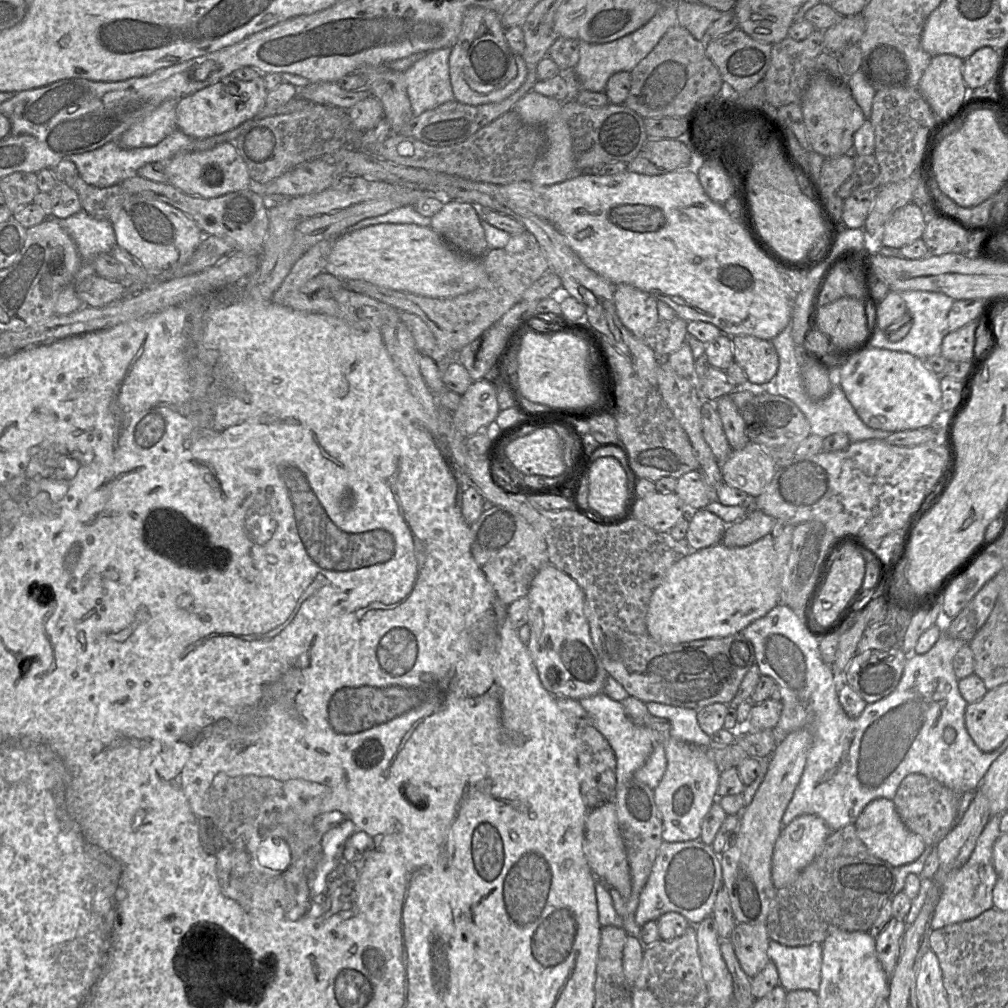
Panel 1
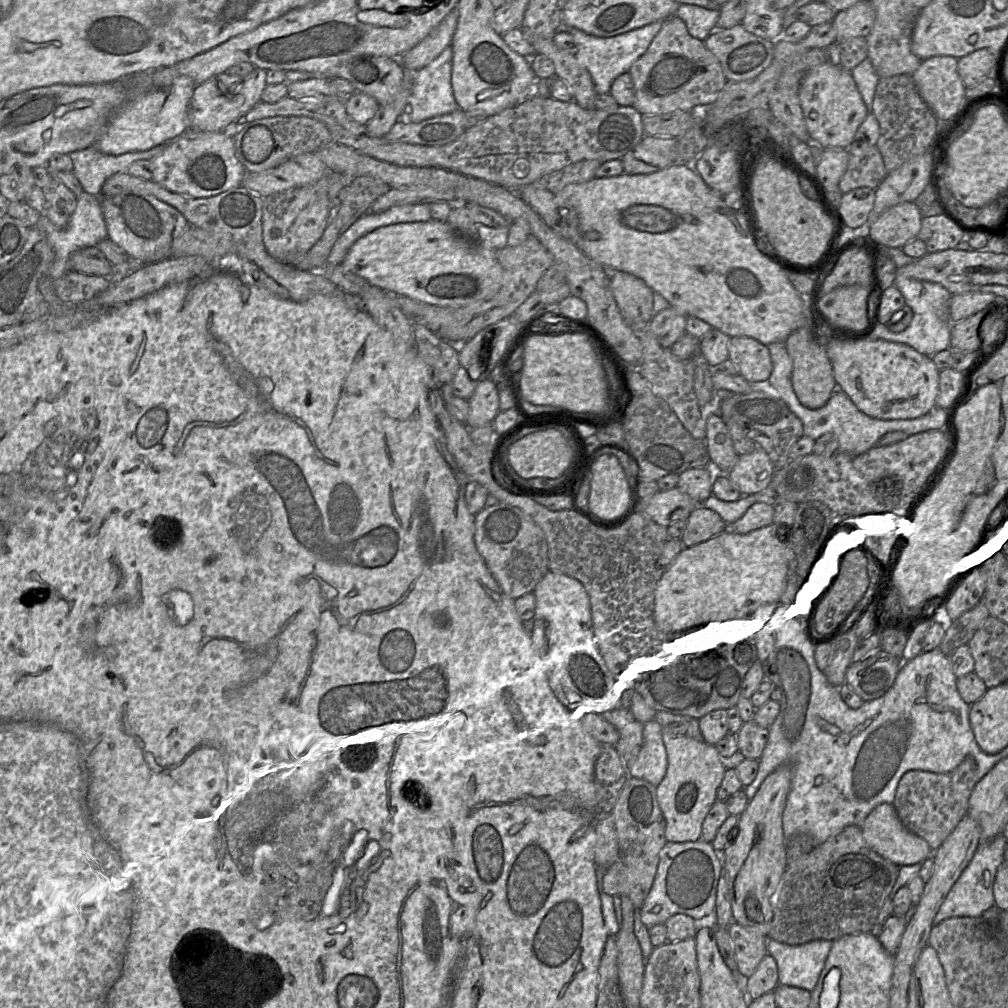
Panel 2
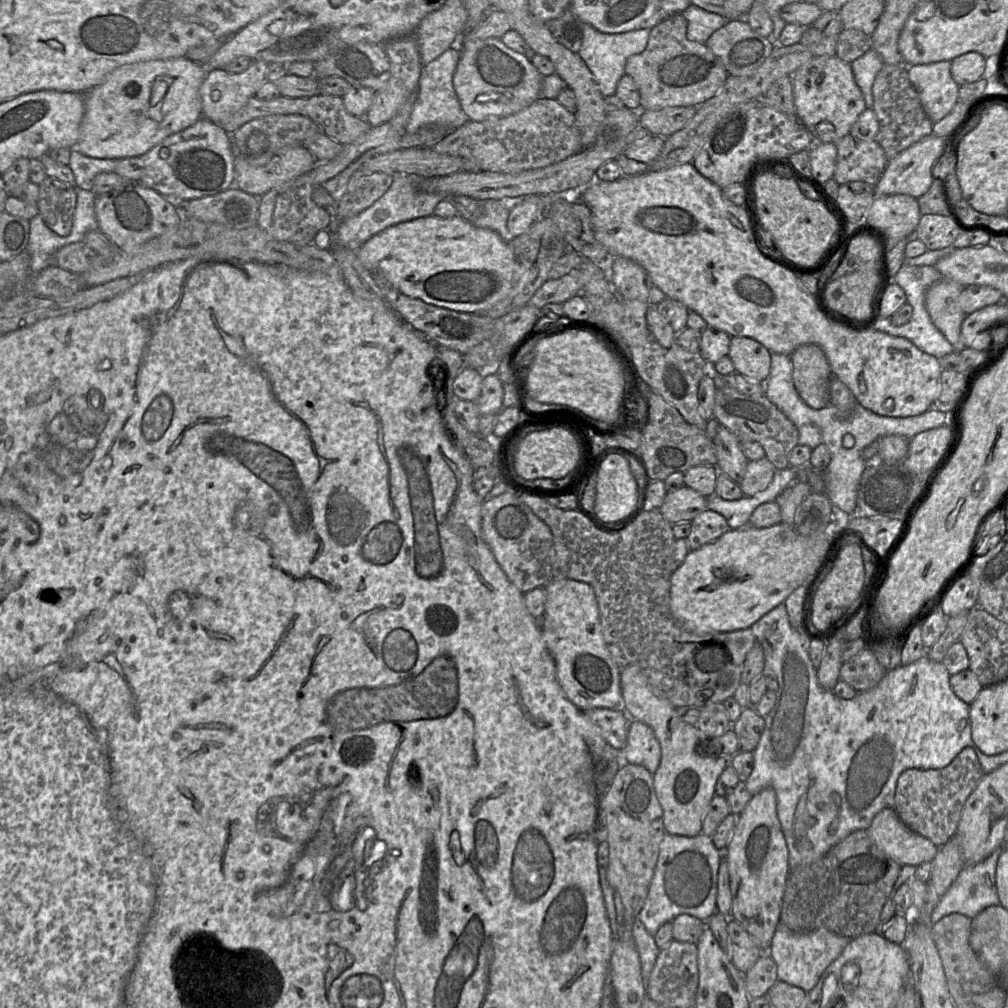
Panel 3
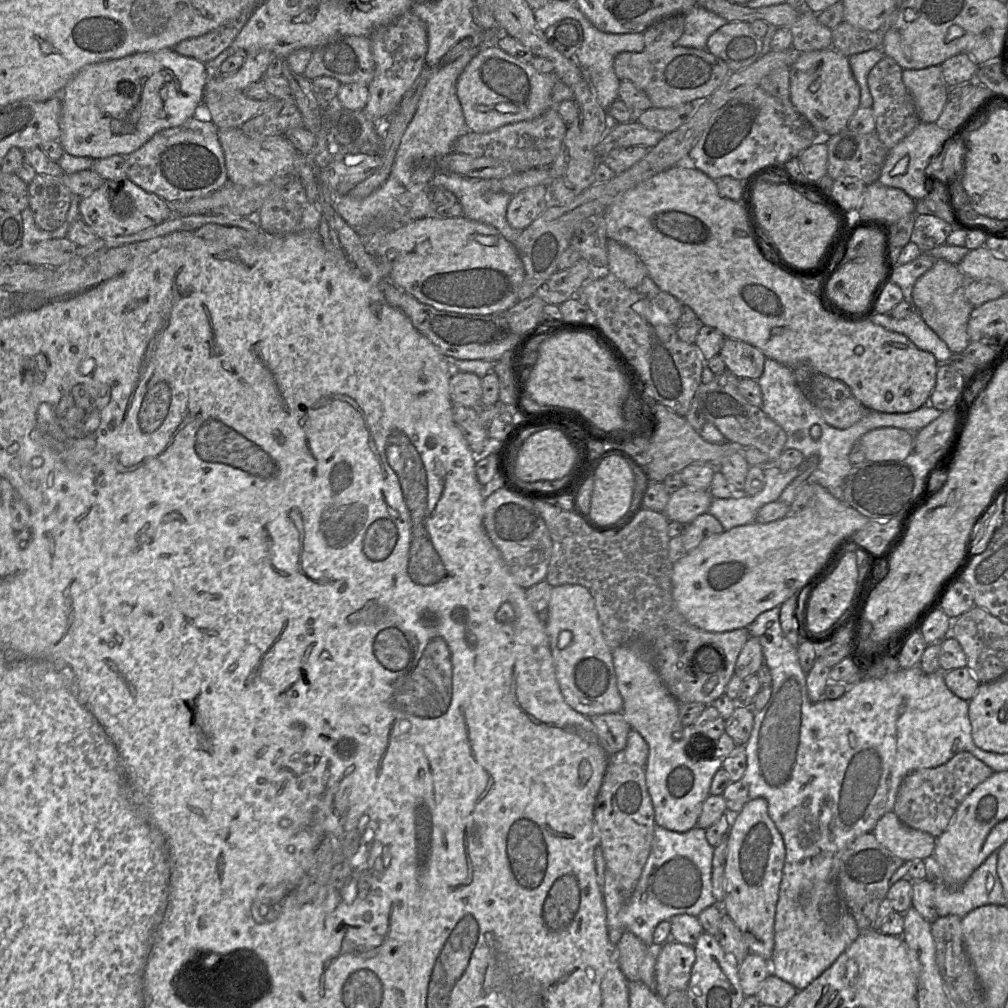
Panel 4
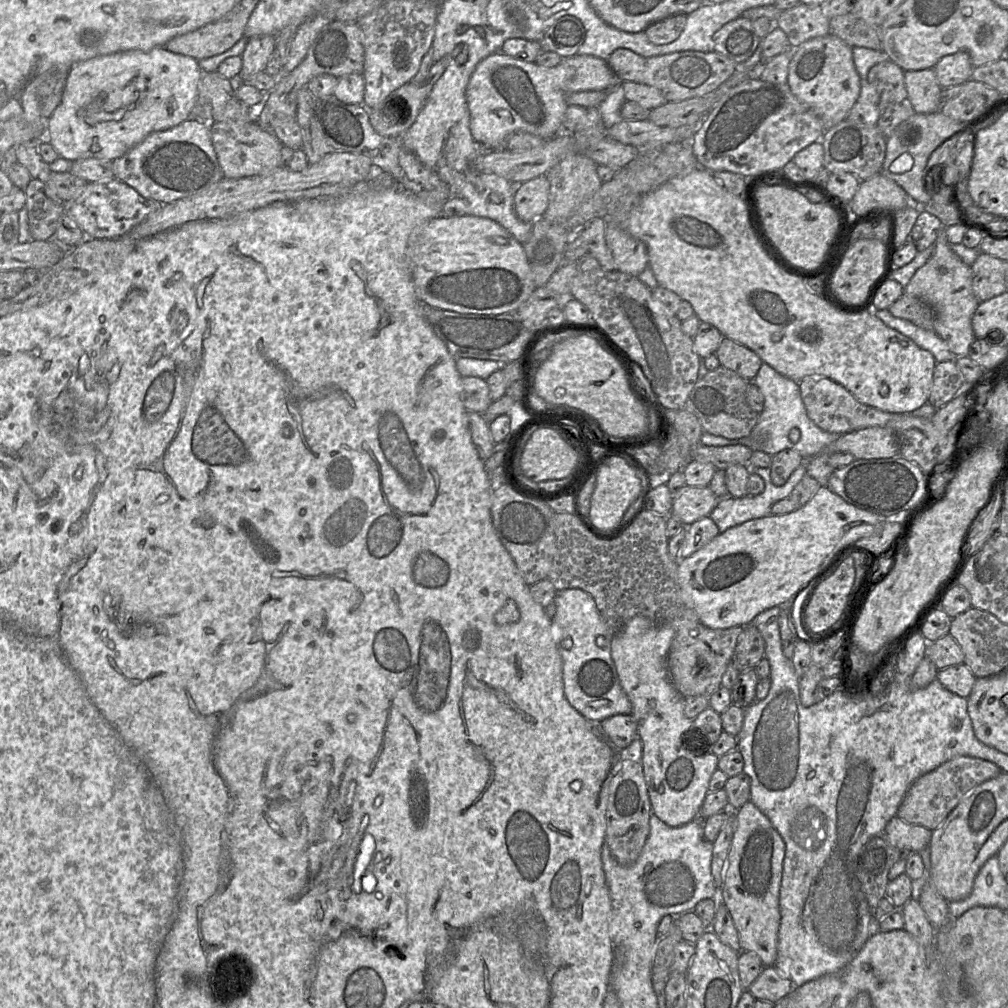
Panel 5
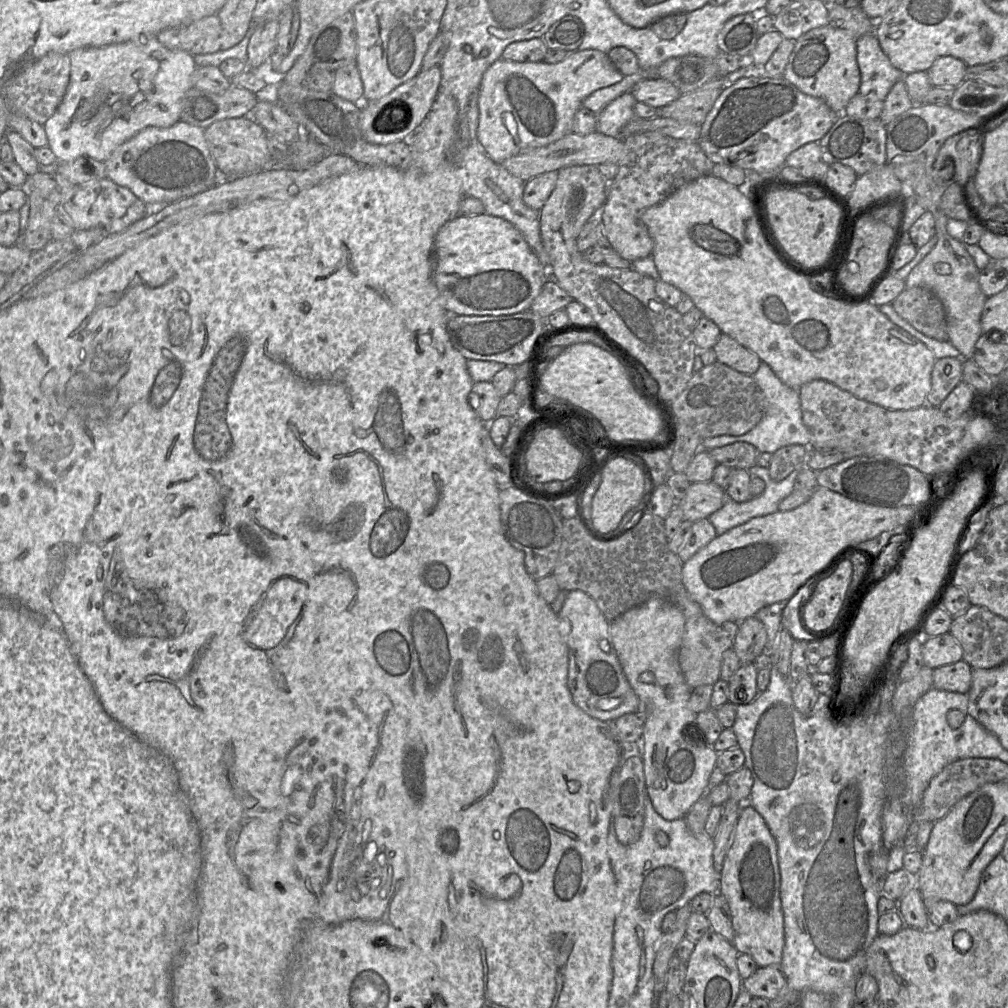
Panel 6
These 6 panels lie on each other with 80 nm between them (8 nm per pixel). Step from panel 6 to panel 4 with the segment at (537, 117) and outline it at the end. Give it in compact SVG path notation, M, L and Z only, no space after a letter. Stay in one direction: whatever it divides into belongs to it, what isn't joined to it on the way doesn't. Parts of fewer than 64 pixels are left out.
M497 44L484 48L465 67L456 84L468 130L489 133L507 124L539 117L555 105L551 95L557 81L555 72L541 73L531 62L521 61Z

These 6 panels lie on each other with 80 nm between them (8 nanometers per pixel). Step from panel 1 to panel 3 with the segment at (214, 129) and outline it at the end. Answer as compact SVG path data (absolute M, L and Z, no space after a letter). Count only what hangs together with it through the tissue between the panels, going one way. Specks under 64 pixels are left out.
M252 60L249 67L241 73L228 73L225 70L210 69L200 87L202 116L215 124L232 117L240 110L267 80L268 63L262 60Z

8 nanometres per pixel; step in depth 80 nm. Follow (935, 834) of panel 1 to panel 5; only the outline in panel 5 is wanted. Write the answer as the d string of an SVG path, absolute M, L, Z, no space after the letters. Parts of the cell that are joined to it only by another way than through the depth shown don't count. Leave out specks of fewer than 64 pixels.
M959 756L948 760L911 784L898 808L897 816L907 823L933 831L942 824L966 793L997 777L1001 772L996 764L981 758Z

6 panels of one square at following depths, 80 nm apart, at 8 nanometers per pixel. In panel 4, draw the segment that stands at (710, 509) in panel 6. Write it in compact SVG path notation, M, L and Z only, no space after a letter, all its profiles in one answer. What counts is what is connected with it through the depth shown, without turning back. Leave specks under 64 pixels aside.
M684 485L670 495L663 513L669 521L690 524L699 515L708 512L713 499L709 490Z

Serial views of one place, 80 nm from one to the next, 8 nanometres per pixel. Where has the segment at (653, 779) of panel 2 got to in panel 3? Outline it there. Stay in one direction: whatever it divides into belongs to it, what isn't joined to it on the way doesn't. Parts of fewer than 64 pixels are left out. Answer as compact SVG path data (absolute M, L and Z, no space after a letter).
M630 721L627 742L621 751L623 762L641 765L654 774L661 760L661 748L653 730L641 721Z

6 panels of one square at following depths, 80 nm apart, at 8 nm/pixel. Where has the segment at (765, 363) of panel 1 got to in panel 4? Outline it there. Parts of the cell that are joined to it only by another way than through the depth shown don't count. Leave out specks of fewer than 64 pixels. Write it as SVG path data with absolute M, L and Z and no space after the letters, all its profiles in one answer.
M725 338L719 353L726 369L738 378L758 380L767 357L755 346L734 338Z

